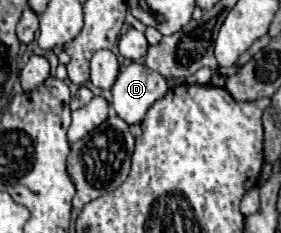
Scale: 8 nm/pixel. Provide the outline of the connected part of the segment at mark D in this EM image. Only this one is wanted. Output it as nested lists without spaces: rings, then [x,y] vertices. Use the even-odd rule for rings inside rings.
[[[140,62],[122,66],[112,86],[112,106],[126,124],[140,124],[146,110],[168,92],[160,74]]]

